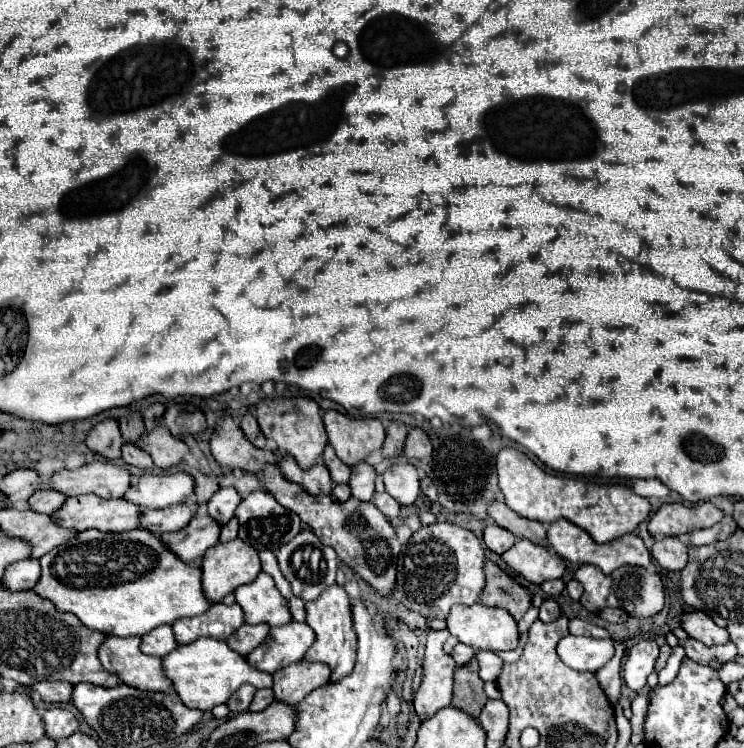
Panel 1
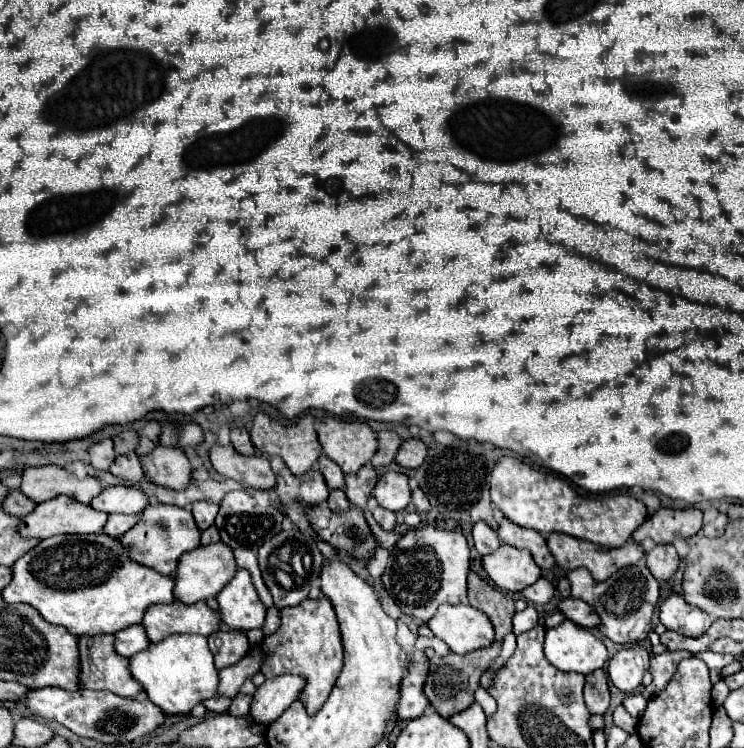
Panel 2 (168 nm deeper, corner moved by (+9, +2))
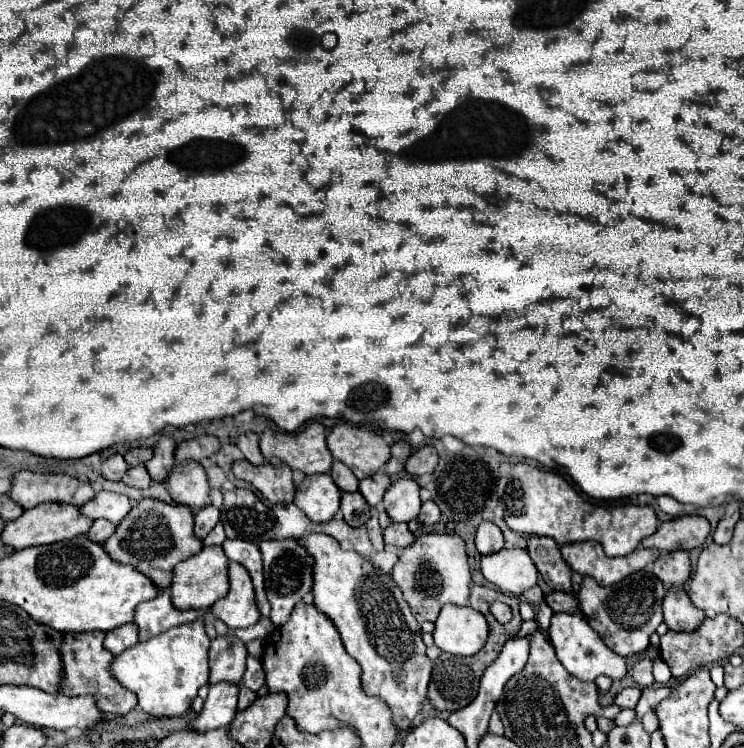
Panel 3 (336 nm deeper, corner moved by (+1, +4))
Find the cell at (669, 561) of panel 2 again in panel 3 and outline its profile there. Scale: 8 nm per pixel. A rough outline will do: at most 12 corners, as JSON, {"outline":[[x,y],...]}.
{"outline":[[663,554],[653,572],[663,584],[685,582],[691,574],[689,554]]}

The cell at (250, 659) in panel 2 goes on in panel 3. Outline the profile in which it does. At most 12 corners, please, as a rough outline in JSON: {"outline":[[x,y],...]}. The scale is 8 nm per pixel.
{"outline":[[217,682],[193,730],[229,726],[237,712],[239,684]]}

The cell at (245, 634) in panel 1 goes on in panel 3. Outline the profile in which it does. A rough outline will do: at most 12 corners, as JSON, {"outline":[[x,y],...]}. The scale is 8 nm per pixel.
{"outline":[[233,632],[211,642],[209,684],[241,682],[247,646]]}

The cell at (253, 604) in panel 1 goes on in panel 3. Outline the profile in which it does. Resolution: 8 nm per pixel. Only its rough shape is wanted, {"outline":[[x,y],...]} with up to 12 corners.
{"outline":[[229,562],[227,596],[211,614],[229,628],[261,618],[251,576]]}

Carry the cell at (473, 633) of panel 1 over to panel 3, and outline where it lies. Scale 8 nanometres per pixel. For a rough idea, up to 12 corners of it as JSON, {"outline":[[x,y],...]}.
{"outline":[[447,604],[435,644],[455,656],[477,654],[487,620],[469,606]]}

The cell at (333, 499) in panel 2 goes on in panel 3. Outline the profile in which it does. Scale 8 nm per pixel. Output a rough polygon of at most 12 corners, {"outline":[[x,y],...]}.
{"outline":[[359,492],[341,496],[341,512],[349,526],[363,526],[369,504]]}

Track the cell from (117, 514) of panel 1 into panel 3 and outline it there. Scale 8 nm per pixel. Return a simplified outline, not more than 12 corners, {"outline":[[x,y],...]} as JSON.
{"outline":[[47,502],[7,522],[1,542],[29,546],[87,534],[77,506]]}

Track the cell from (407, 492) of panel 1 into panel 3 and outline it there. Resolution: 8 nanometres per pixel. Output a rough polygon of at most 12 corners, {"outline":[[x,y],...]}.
{"outline":[[397,478],[383,496],[393,522],[415,520],[419,484]]}

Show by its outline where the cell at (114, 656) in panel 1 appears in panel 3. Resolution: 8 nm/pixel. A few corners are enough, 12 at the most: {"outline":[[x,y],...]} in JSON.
{"outline":[[65,633],[61,694],[93,694],[123,716],[137,706],[109,666],[106,633]]}

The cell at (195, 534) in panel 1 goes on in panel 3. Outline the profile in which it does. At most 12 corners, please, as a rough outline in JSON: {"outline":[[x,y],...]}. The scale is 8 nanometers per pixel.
{"outline":[[145,498],[103,544],[167,588],[203,548],[189,506]]}

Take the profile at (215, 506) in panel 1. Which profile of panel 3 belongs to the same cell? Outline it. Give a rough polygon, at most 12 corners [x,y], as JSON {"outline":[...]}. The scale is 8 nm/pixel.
{"outline":[[205,506],[195,516],[195,534],[205,538],[219,522],[219,510]]}

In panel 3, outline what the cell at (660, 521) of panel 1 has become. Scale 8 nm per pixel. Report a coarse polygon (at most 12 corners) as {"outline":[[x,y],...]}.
{"outline":[[679,516],[643,538],[661,552],[691,550],[709,536],[703,516]]}

